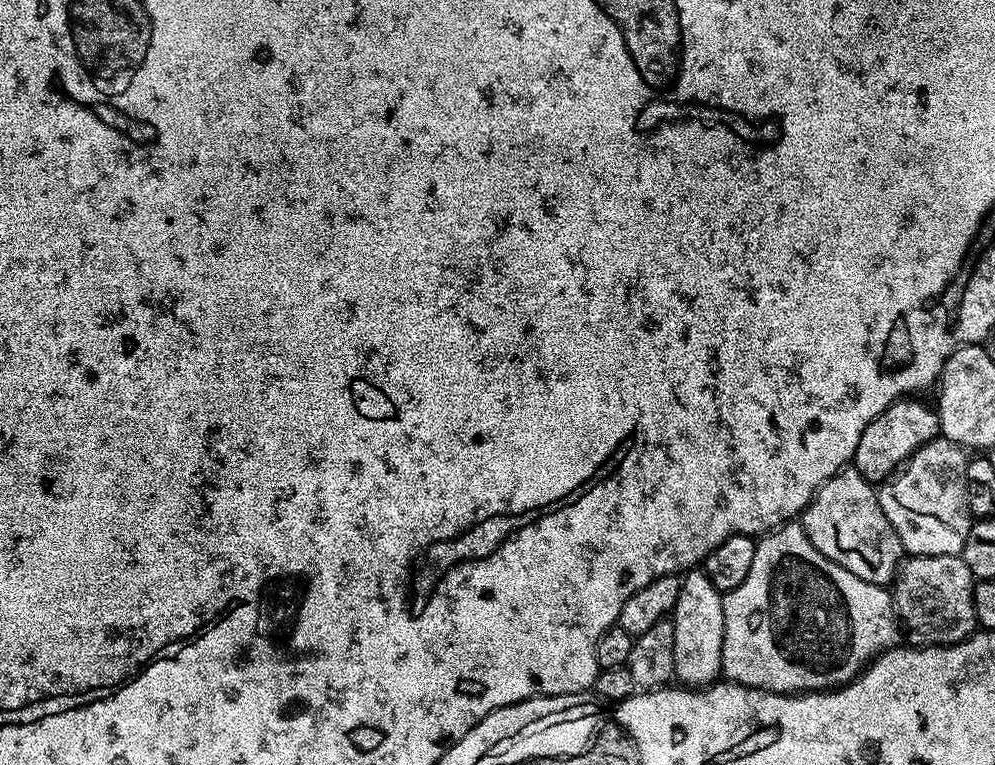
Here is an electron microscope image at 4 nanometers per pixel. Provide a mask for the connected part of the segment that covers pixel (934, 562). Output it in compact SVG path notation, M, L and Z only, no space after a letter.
M909 555L900 565L894 581L894 607L907 643L912 646L957 644L977 631L974 614L974 586L970 566L963 555Z

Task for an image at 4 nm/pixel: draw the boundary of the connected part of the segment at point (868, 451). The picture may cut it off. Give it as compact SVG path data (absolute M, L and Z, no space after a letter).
M905 398L895 400L866 430L862 430L862 438L858 438L858 450L854 467L866 479L873 482L884 482L889 479L903 465L904 461L911 458L924 444L940 436L940 423L935 407L919 404L919 399Z

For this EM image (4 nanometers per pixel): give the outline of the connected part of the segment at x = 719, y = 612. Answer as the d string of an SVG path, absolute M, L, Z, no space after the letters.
M702 570L683 573L678 602L670 617L674 626L675 679L689 688L703 688L721 675L724 641L724 596Z

